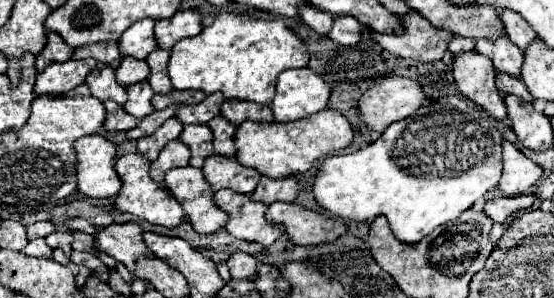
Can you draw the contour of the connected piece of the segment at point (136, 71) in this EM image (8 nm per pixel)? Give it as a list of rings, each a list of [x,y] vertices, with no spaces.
[[[123,57],[119,69],[115,71],[115,79],[119,85],[129,87],[129,85],[135,85],[139,81],[145,81],[147,71],[149,71],[149,67],[145,61],[137,61],[135,57]]]

